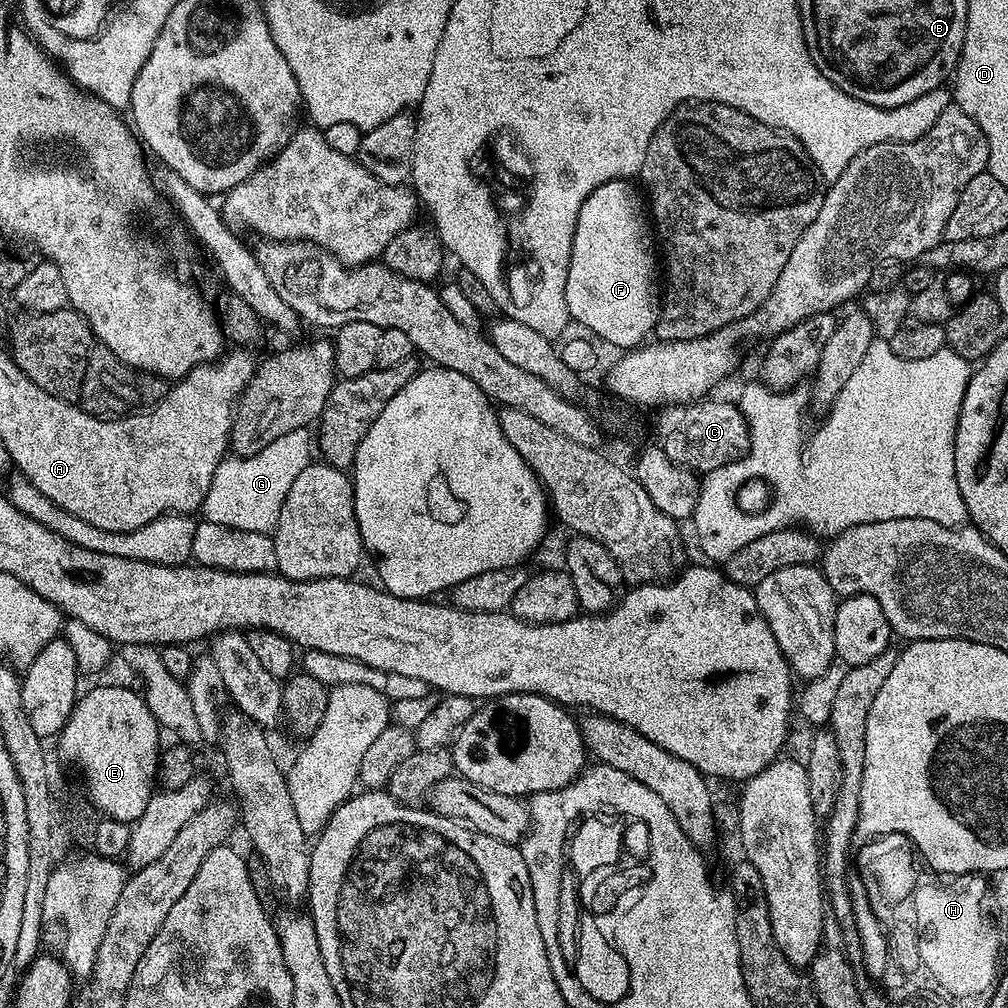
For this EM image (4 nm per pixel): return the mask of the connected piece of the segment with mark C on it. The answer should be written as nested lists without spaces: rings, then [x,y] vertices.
[[[705,398],[687,405],[681,411],[678,424],[665,433],[662,441],[664,453],[671,461],[702,474],[747,456],[751,448],[748,424],[739,405],[733,401],[730,403],[712,399]]]

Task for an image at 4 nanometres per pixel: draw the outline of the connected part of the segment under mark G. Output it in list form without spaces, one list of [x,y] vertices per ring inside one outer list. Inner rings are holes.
[[[299,428],[290,434],[282,434],[278,442],[270,442],[270,446],[258,450],[258,454],[232,454],[221,460],[204,499],[203,519],[239,531],[271,533],[280,517],[282,502],[286,502],[290,486],[294,486],[294,478],[298,478],[313,459],[314,436],[310,433],[308,428]]]

